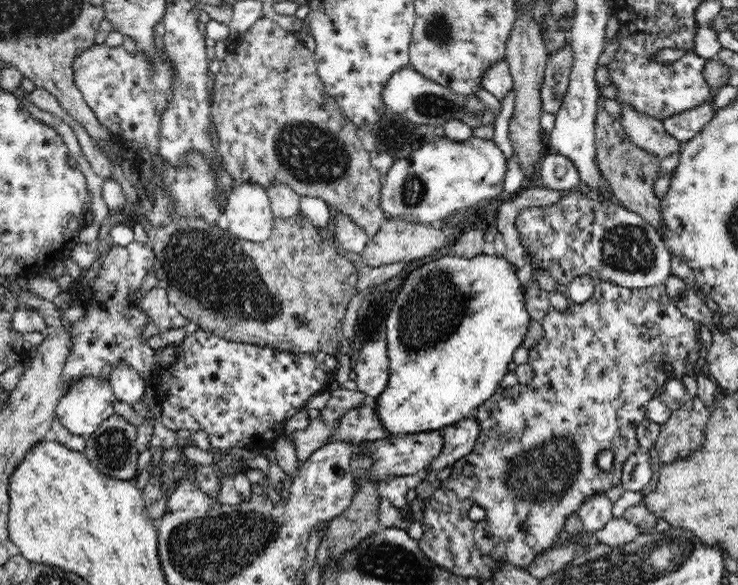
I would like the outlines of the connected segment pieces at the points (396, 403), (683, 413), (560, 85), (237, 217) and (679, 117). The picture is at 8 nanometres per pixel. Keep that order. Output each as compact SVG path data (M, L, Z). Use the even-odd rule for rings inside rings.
M446 251L442 258L430 260L428 264L424 264L408 274L408 280L404 280L404 286L402 286L398 298L394 300L394 308L388 316L387 330L383 335L387 341L389 378L384 392L375 400L376 415L382 421L384 428L388 429L390 433L396 436L440 430L459 420L472 417L476 408L484 404L498 390L502 378L509 372L508 365L513 362L514 352L516 352L518 346L521 346L524 336L528 332L528 324L532 319L528 309L526 309L527 298L525 298L525 291L527 288L518 280L516 273L516 268L506 257L488 256L488 254L482 253L474 256L474 258L460 258Z
M696 395L681 407L673 408L671 416L662 423L653 447L658 450L660 464L692 454L704 444L705 428L711 412Z
M567 42L547 58L544 80L541 84L542 114L556 114L564 102L570 70L574 64L574 53Z
M250 182L238 183L231 190L224 213L228 221L228 231L250 243L268 240L276 220L266 189Z
M714 99L707 100L700 106L661 120L666 132L680 142L694 138L702 130L702 127L714 118L713 102Z

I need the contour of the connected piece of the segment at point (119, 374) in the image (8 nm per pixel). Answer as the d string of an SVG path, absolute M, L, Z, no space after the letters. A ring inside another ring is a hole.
M125 362L118 364L107 380L112 387L112 392L118 401L132 406L138 399L144 396L146 387L145 378L138 371L127 366Z

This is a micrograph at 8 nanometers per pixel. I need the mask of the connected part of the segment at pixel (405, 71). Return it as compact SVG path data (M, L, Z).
M410 66L400 68L390 76L388 84L382 88L382 101L386 104L387 109L396 114L402 114L402 116L416 122L416 124L444 126L444 124L448 124L448 120L455 118L465 122L472 128L476 128L476 126L494 125L497 117L476 95L462 96L416 72Z

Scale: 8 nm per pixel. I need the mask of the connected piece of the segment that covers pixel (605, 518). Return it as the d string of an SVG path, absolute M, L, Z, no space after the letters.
M607 493L588 496L588 500L584 500L584 504L580 505L577 514L589 536L604 528L604 525L613 517L612 505Z

